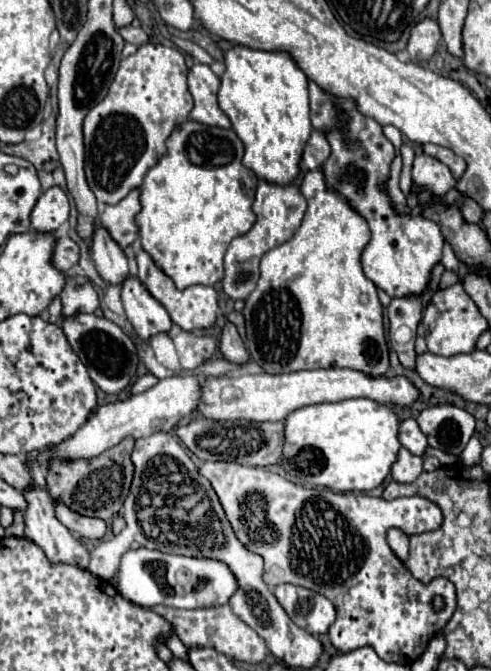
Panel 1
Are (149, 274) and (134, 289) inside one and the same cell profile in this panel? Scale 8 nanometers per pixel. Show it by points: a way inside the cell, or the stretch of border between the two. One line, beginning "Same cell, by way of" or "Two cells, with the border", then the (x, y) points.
Two cells, with the border (137, 277), (147, 286), (149, 293), (165, 307), (167, 313), (171, 316), (172, 324)

